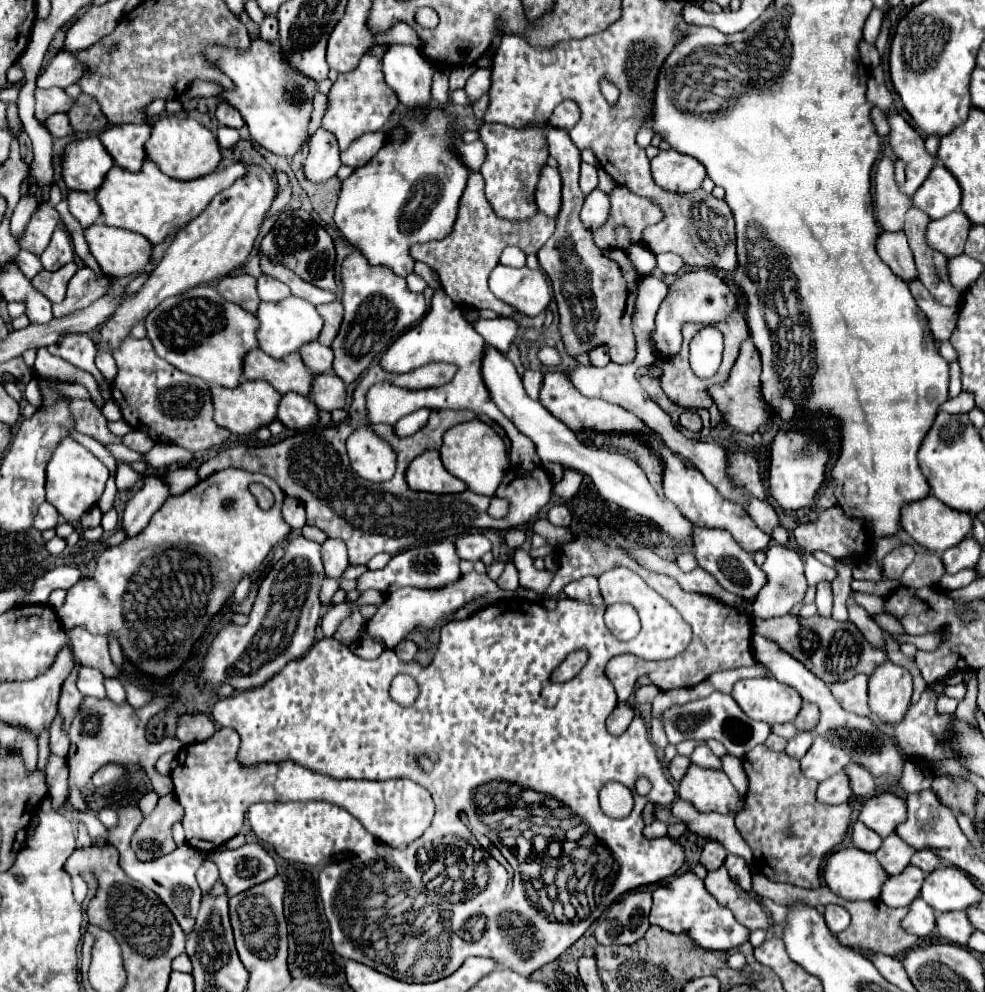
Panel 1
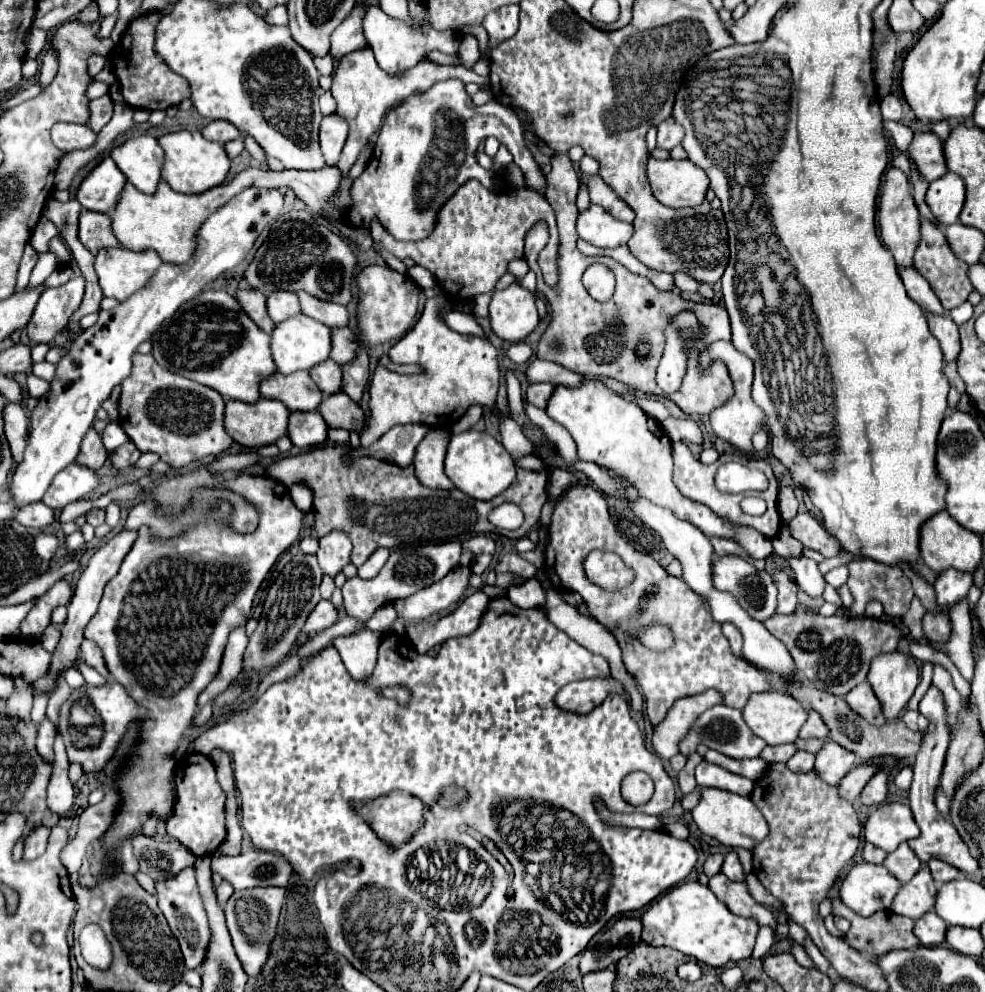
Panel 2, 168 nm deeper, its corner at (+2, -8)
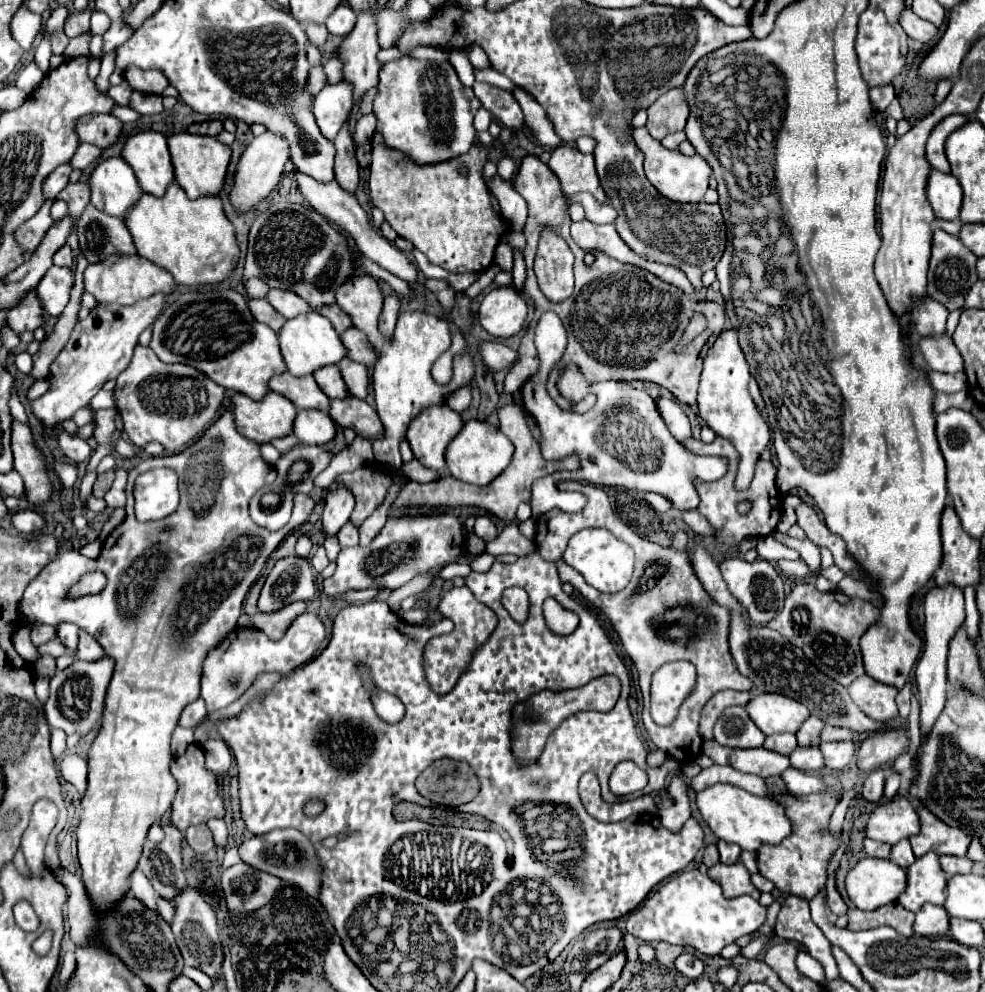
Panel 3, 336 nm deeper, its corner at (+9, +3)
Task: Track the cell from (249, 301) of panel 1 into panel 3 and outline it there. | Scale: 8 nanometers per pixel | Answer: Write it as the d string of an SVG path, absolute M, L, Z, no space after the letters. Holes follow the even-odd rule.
M249 299L249 309L253 313L253 317L265 325L269 325L273 331L279 333L279 329L285 325L285 317L281 313L277 313L271 303L267 299Z

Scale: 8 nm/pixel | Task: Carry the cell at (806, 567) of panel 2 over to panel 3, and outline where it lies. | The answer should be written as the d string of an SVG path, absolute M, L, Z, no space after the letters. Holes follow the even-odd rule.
M785 505L785 507L783 507L781 521L779 521L779 525L777 525L777 531L787 533L787 529L789 529L791 525L795 525L795 521L797 521L797 517L795 517L795 509L789 507L789 505Z

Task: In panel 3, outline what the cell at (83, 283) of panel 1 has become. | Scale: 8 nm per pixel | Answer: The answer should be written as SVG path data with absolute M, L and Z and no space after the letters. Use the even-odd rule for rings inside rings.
M53 265L37 285L37 295L49 315L61 315L69 301L73 287L73 271L69 267Z

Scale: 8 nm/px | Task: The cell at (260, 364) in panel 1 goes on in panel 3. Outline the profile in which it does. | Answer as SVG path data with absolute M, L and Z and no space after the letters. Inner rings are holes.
M285 371L283 375L275 375L269 381L269 387L287 397L289 401L293 401L297 409L319 409L319 411L329 409L329 397L319 389L313 375L291 377L291 373Z

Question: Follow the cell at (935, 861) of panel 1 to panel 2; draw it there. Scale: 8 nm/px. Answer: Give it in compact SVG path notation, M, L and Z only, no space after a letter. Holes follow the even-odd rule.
M930 860L930 862L928 862L928 868L930 868L930 872L932 872L932 878L934 878L938 884L948 882L948 880L954 880L954 878L960 876L960 872L958 872L954 866L950 866L950 864L942 862L942 860Z

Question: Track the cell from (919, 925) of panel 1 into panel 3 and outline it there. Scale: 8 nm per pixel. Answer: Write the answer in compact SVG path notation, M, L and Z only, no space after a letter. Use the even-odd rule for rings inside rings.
M923 905L915 919L915 935L945 937L949 931L949 913L945 907Z

